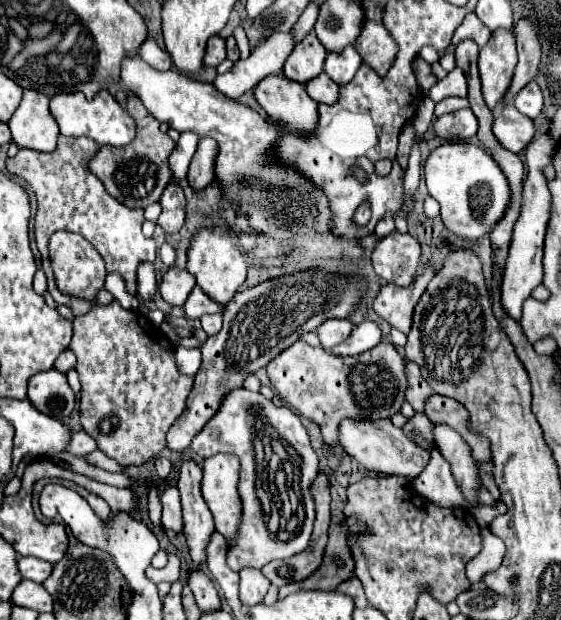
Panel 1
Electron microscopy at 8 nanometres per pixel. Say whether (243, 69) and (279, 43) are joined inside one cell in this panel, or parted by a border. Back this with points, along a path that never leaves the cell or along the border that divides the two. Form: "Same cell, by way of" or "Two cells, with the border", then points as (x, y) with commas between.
Same cell, by way of (244, 64)

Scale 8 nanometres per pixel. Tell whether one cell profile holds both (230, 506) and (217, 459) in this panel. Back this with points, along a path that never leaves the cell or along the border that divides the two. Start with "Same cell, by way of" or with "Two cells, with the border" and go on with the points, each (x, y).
Same cell, by way of (226, 464)

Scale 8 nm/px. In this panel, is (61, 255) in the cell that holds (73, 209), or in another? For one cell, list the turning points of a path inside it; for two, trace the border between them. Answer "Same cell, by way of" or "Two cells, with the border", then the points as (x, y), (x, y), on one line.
Two cells, with the border (53, 271), (49, 251), (50, 238), (56, 232), (68, 231), (80, 234), (80, 236), (83, 236), (92, 244), (103, 258), (105, 269), (109, 273)

